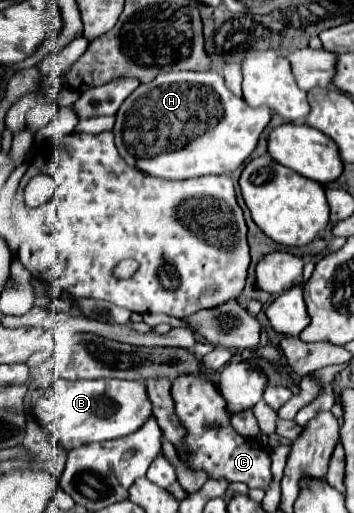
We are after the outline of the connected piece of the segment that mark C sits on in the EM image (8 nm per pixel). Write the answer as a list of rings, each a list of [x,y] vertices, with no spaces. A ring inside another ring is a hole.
[[[183,375],[181,379],[173,379],[171,397],[175,403],[175,415],[179,423],[185,427],[183,437],[183,455],[179,455],[181,463],[191,469],[203,469],[209,479],[225,479],[229,483],[247,483],[249,489],[263,489],[267,491],[273,475],[271,475],[271,457],[269,453],[257,445],[257,439],[239,435],[231,425],[231,411],[227,409],[225,399],[215,391],[211,383],[197,379],[195,375]],[[211,423],[217,423],[217,429],[209,429]]]

